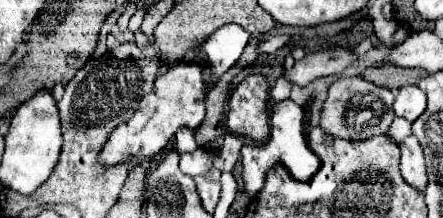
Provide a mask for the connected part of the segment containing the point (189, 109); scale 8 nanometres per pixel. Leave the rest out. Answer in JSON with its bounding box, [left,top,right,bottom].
[101,62,205,164]

